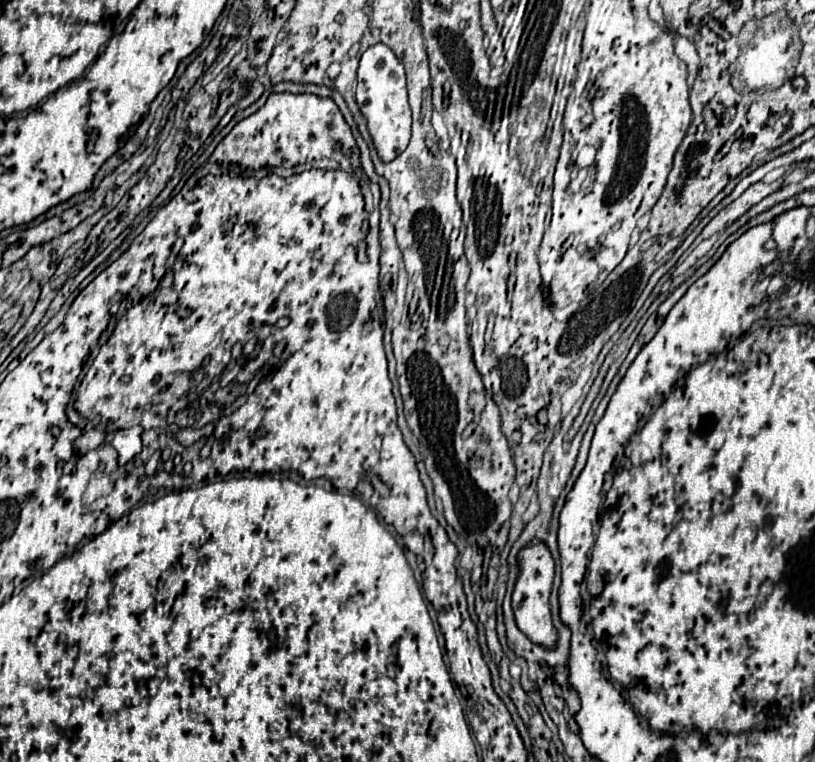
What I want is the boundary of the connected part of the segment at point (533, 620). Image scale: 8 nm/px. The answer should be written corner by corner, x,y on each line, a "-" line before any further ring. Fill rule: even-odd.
543,541
531,543
531,547
523,547
519,551
519,577
511,595
511,607
515,613
517,627
535,643
545,647
555,647
557,631
551,623
551,611
549,611
549,595
551,595
551,583
555,575
555,563
553,557

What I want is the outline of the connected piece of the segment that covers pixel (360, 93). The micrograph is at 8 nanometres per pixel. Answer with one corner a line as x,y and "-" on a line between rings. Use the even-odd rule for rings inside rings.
371,45
363,55
357,71
357,105
367,119
367,127
379,159
389,163
391,159
399,157
411,139
411,109
407,103
407,89
405,89
405,71
395,53
383,45

